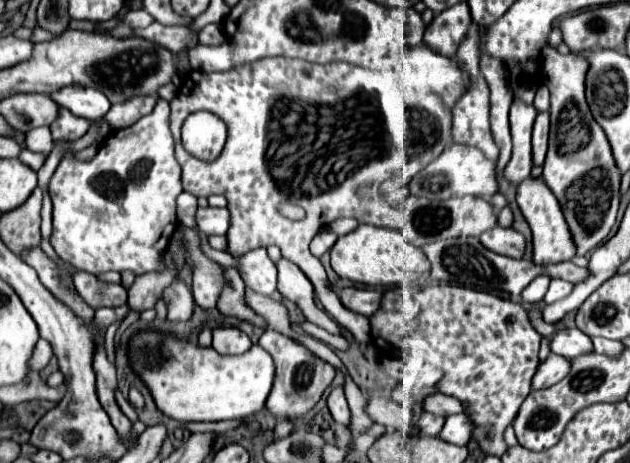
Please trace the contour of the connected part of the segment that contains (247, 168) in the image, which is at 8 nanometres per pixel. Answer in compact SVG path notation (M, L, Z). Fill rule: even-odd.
M425 45L403 47L395 57L389 57L387 63L377 69L355 67L353 63L345 61L315 65L289 57L267 57L225 73L189 71L183 75L181 87L171 101L171 133L175 137L175 157L183 169L183 189L193 195L225 195L229 201L227 209L231 213L231 227L227 231L229 251L233 255L241 255L257 247L279 245L283 257L299 265L299 269L309 277L325 311L341 327L345 327L357 343L367 343L371 333L369 319L349 311L339 301L327 281L321 261L311 255L309 243L319 227L339 217L355 217L359 223L399 229L397 217L381 217L377 213L381 199L363 199L357 195L357 189L361 185L393 179L401 169L405 169L405 177L413 177L427 163L431 163L449 143L447 111L461 97L465 87L467 79L461 67ZM199 109L213 111L227 123L227 143L213 163L195 159L181 145L181 125L187 115ZM283 203L303 207L307 217L303 221L283 217L279 211Z

